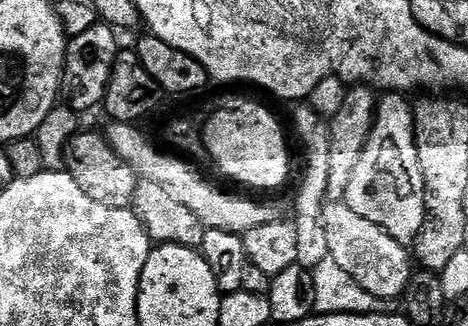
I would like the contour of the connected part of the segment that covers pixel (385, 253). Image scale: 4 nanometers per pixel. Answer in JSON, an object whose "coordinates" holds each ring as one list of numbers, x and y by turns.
{"coordinates":[[343,201,325,204,324,222,330,242,328,256,335,259,342,271,348,272,358,287,370,291,370,295,382,303,388,303,394,297,403,298,414,272,414,261,409,250,400,245,398,239,382,231,378,223,370,223,370,219,362,219,362,215,350,211,350,207]]}

